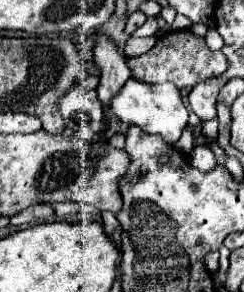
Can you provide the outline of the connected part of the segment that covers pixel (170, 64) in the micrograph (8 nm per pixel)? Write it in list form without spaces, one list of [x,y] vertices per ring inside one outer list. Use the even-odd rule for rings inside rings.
[[[178,30],[178,32],[168,32],[158,38],[156,46],[148,50],[142,56],[128,58],[128,68],[132,72],[132,78],[148,84],[164,84],[172,82],[176,84],[178,90],[182,88],[192,88],[200,80],[207,80],[224,73],[228,67],[228,61],[224,54],[219,51],[211,51],[208,48],[200,50],[200,44],[206,44],[204,38],[192,34],[190,30]]]

